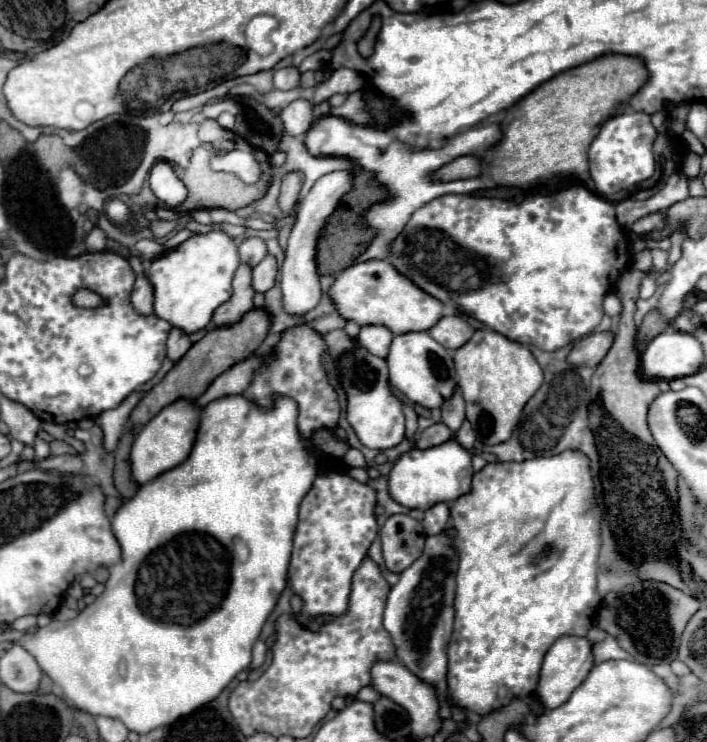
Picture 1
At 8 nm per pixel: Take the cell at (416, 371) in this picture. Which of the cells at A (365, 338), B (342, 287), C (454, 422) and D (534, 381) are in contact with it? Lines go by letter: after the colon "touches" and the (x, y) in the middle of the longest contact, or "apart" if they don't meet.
A: touches (389, 347)
B: touches (411, 332)
C: touches (449, 399)
D: touches (454, 369)

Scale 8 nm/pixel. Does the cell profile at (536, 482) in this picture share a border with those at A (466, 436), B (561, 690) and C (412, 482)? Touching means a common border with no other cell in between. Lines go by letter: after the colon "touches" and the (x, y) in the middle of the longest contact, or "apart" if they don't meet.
A: apart
B: touches (544, 656)
C: touches (466, 492)

